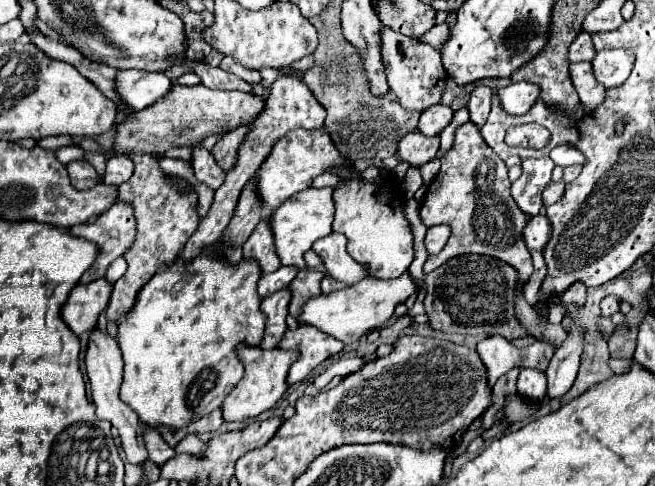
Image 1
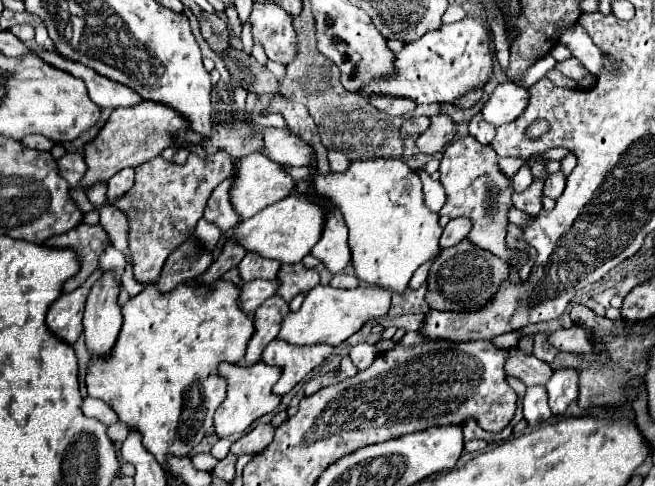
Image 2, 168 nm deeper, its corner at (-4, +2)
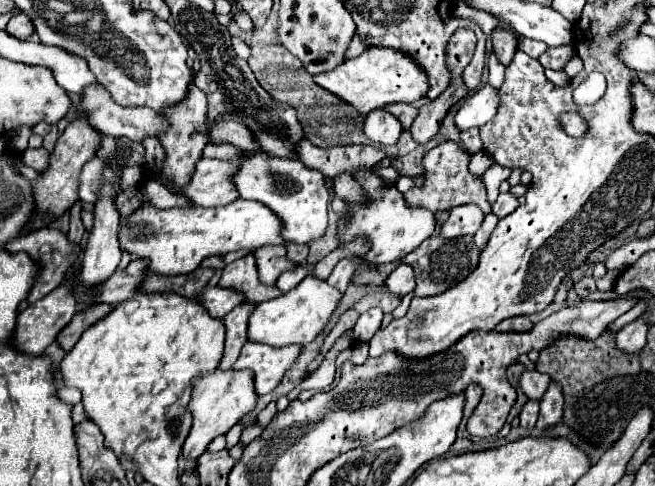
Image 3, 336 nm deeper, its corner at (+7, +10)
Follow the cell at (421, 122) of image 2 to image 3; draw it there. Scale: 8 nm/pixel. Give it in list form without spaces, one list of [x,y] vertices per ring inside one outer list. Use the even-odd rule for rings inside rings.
[[[377,109],[369,113],[365,119],[365,135],[375,143],[395,145],[403,135],[403,125],[395,115],[383,109]]]

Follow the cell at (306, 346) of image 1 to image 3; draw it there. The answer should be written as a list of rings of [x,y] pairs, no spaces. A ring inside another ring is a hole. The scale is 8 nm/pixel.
[[[247,341],[233,367],[251,369],[255,373],[255,391],[259,395],[265,395],[271,393],[281,383],[281,379],[293,367],[301,353],[303,345],[271,347],[265,343]]]

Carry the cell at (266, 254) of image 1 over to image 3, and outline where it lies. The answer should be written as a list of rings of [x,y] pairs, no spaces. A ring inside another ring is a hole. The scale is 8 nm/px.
[[[249,253],[229,265],[225,265],[223,275],[219,279],[221,287],[233,287],[245,293],[247,301],[259,303],[267,301],[271,297],[277,297],[281,291],[277,287],[265,287],[259,277],[257,277],[257,265],[255,265],[255,255]]]

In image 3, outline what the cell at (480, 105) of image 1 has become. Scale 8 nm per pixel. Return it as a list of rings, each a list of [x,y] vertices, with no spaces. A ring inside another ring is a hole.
[[[471,127],[471,129],[463,131],[463,133],[461,133],[461,143],[465,145],[465,149],[467,149],[469,153],[479,153],[479,151],[483,151],[483,141],[481,141],[481,137],[479,137],[479,127]]]

